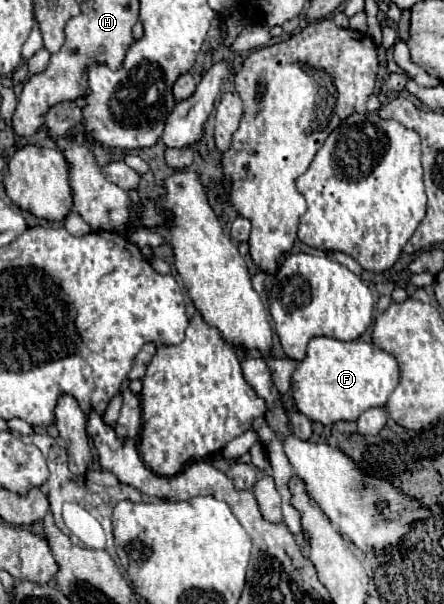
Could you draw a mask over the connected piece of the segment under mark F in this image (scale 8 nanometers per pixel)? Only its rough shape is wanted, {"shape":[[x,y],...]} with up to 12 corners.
{"shape":[[313,337],[293,371],[295,409],[331,425],[385,407],[395,357]]}

